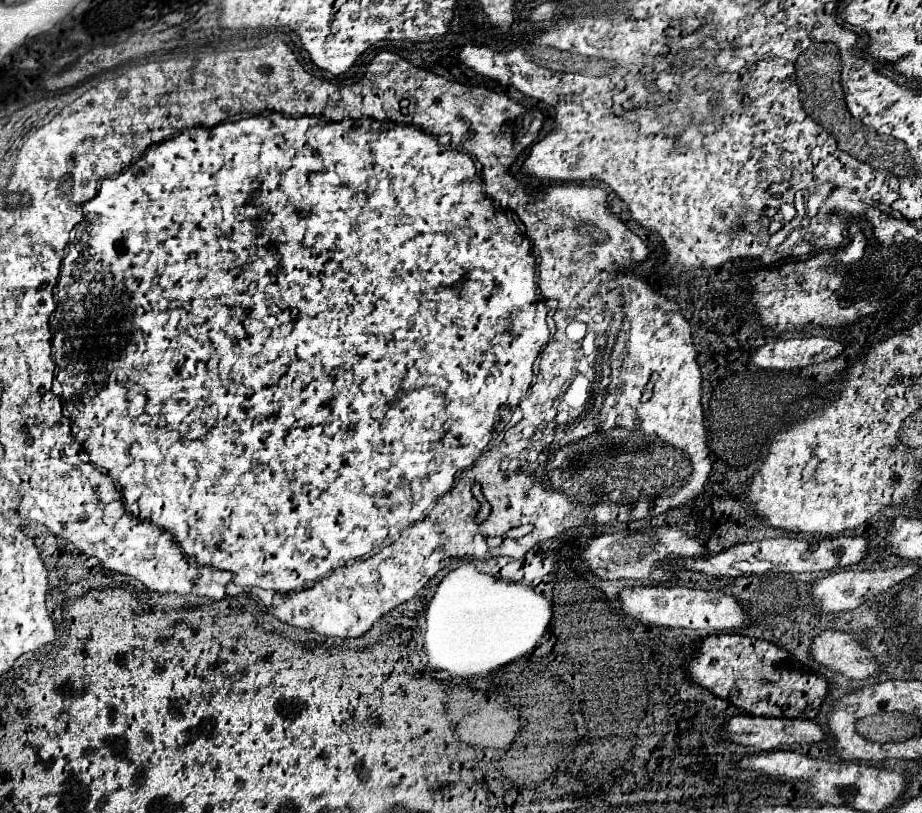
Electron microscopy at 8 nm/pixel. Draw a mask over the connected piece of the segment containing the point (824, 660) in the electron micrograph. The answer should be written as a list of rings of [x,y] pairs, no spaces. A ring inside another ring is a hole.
[[[827,629],[811,641],[809,653],[815,663],[849,679],[865,679],[879,671],[873,657],[849,633]]]

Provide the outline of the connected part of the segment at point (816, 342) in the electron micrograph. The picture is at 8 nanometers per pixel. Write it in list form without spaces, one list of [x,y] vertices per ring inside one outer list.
[[[829,337],[775,339],[757,347],[749,361],[767,371],[785,371],[829,361],[843,351],[843,343]]]

